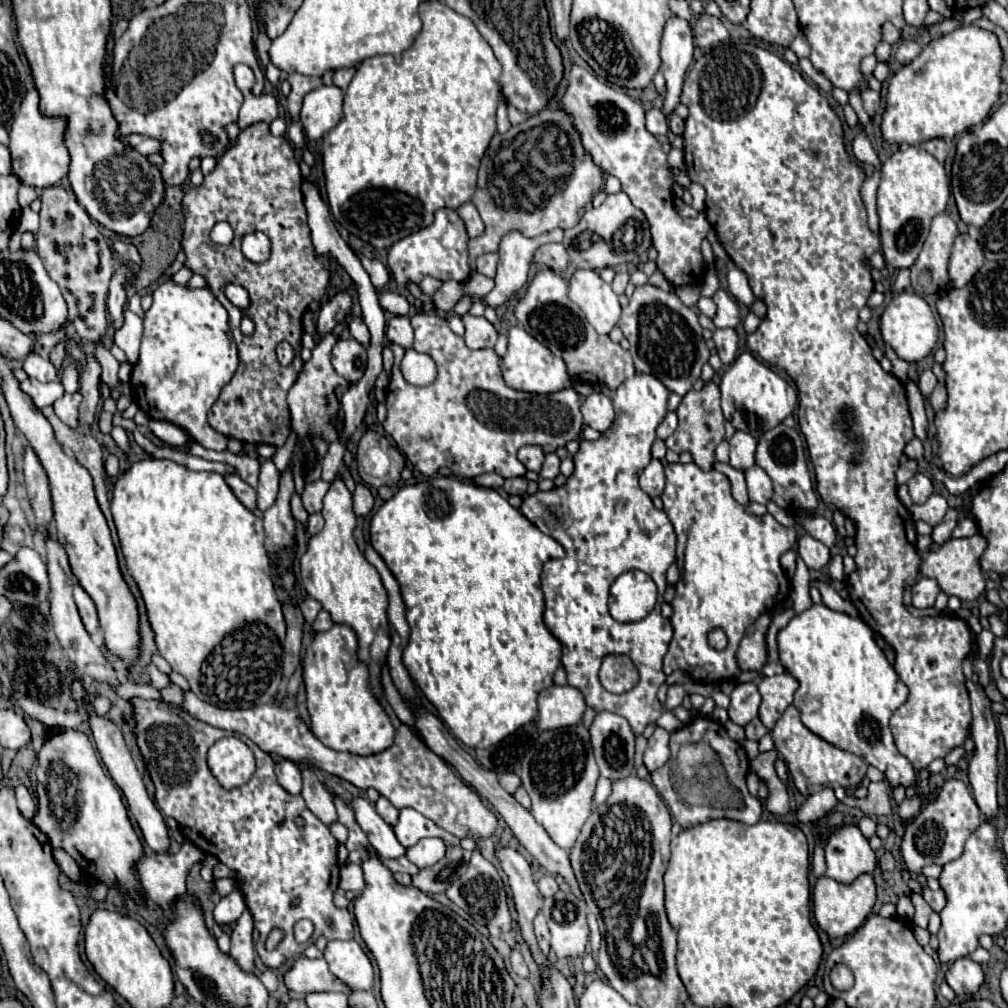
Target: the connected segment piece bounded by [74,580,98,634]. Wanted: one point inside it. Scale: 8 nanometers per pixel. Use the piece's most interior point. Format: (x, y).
(86, 608)

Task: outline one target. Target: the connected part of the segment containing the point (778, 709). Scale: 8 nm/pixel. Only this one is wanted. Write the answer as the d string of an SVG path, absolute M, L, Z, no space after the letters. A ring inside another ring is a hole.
M776 674L776 676L762 678L762 682L758 684L758 690L762 696L758 716L768 730L774 728L776 720L792 704L792 696L796 688L798 688L798 682L790 674Z

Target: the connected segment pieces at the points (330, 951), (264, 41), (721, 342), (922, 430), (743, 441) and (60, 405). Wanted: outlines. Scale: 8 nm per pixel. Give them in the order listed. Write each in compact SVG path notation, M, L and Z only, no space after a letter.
M330 940L324 958L330 972L346 982L352 990L370 990L374 982L374 968L356 940Z
M262 32L258 34L258 40L256 40L256 50L258 50L258 56L260 56L260 64L262 68L268 66L268 48L270 48L270 38L266 38Z
M722 328L722 330L716 330L714 336L712 336L714 344L716 344L716 352L720 356L720 360L724 364L732 364L734 358L736 358L736 352L738 352L738 336L732 328Z
M914 382L906 384L906 392L908 392L908 402L910 402L910 415L913 421L914 434L921 441L924 441L927 439L928 431L924 398L922 398L922 394L920 394L920 390Z
M736 432L730 438L730 466L736 470L746 470L754 466L756 438L746 432Z
M74 392L74 394L64 394L62 396L62 402L56 402L54 404L54 412L56 416L68 424L70 428L78 428L78 404L80 404L82 396L80 392Z

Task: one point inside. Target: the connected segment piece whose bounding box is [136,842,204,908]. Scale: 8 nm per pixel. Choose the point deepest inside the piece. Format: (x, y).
(163, 876)

